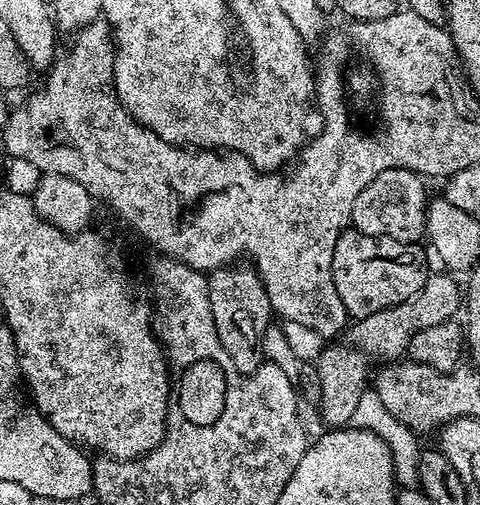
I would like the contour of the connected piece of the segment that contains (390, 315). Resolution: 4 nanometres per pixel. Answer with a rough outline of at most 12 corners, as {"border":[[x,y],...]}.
{"border":[[433,272],[406,303],[353,320],[314,361],[319,413],[344,427],[368,364],[407,354],[462,309],[462,285]]}

